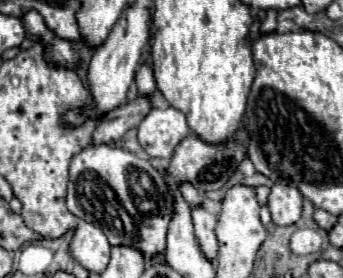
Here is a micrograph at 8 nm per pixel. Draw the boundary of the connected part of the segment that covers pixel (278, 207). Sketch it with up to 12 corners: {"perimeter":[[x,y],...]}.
{"perimeter":[[278,182],[268,208],[278,226],[296,224],[302,216],[302,194]]}

